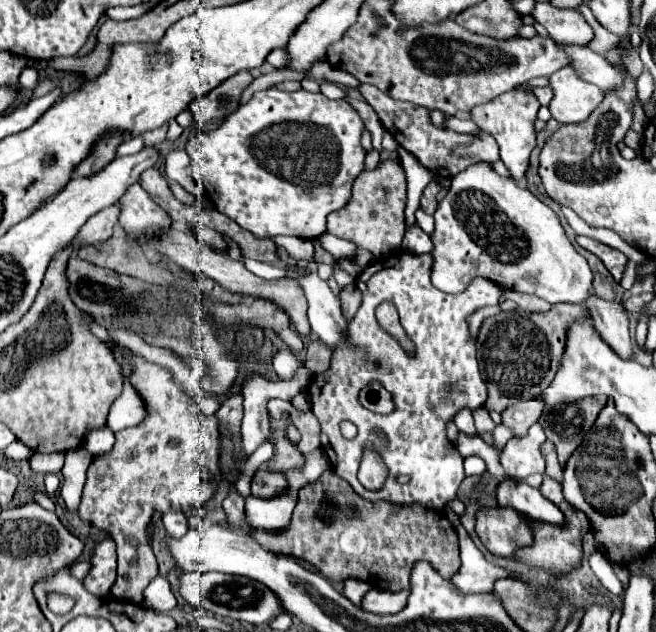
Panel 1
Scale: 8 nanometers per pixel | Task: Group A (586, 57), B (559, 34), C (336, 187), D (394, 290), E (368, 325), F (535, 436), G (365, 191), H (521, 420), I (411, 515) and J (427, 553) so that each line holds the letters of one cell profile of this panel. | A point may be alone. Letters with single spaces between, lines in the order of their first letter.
A
B
C
D E
F
G
H
I J

